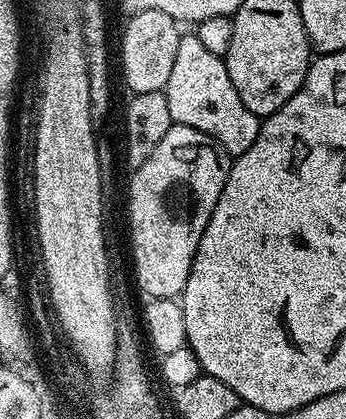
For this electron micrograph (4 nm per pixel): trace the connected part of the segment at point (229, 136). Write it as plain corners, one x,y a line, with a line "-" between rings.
187,31
182,34
177,43
177,59
173,59
173,71
169,71
169,79
165,90
169,103
169,115
172,122
185,127
193,127
205,135
209,135
232,158
239,157
249,147
253,147
253,139
257,139
261,118
245,103
241,103
241,95
237,95
237,87
233,87
233,79
229,79
227,62
224,58
213,55
213,51
195,37
194,32

